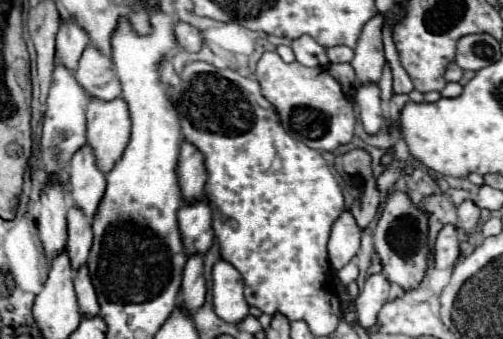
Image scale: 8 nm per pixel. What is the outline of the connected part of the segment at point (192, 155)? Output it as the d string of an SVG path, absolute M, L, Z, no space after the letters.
M187 140L181 142L181 154L179 154L179 186L183 192L183 198L187 202L195 202L203 196L203 188L207 182L207 170L203 154Z

